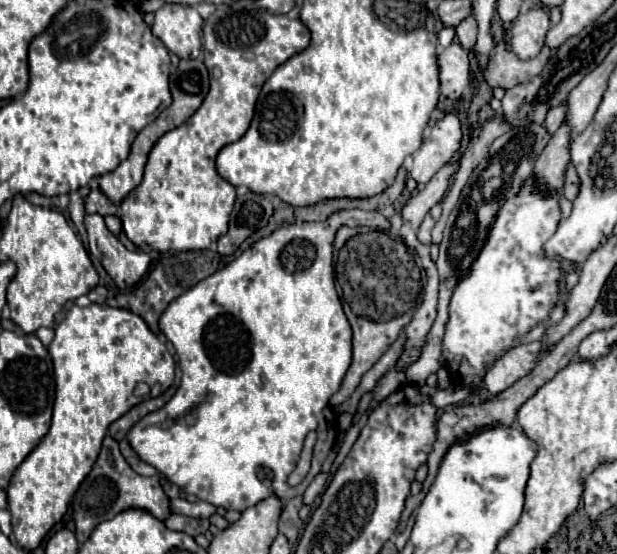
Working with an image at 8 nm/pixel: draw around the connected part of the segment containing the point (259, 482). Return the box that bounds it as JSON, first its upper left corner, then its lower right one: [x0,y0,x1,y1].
[128,209,390,511]

